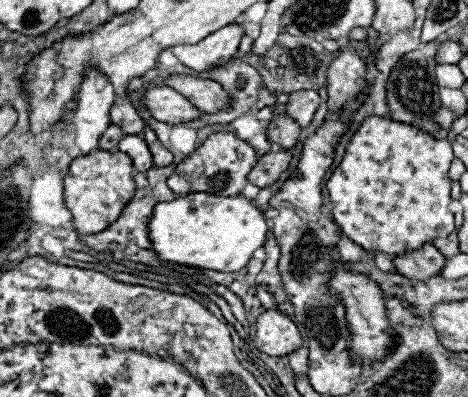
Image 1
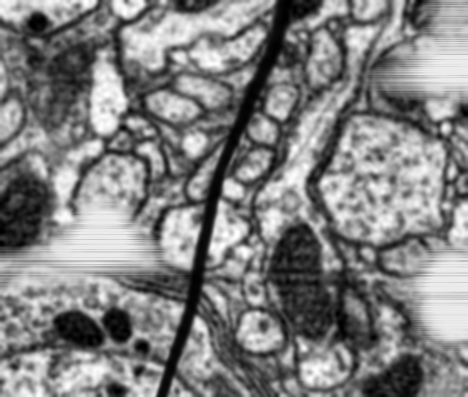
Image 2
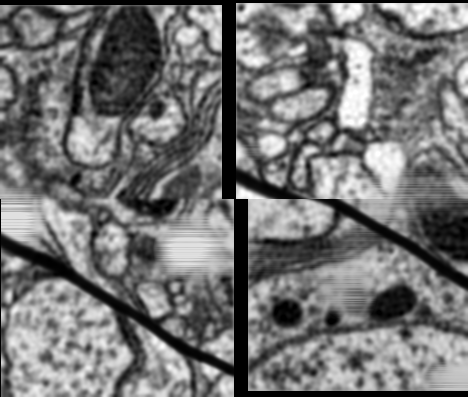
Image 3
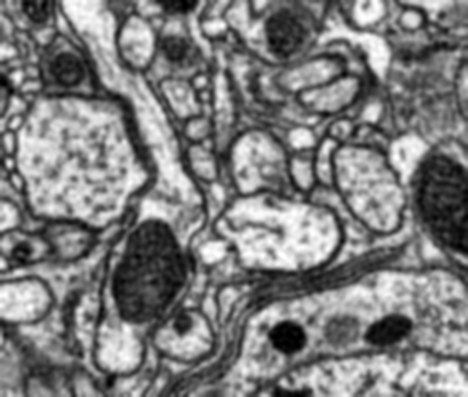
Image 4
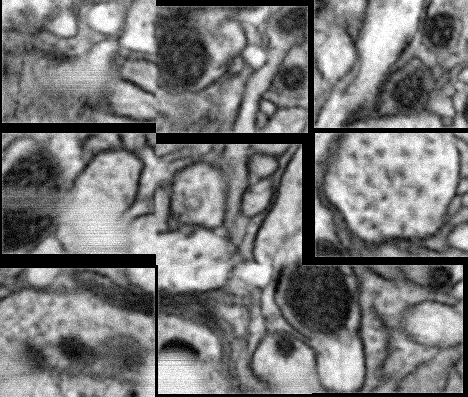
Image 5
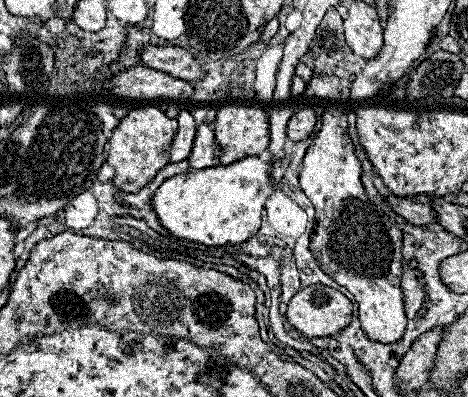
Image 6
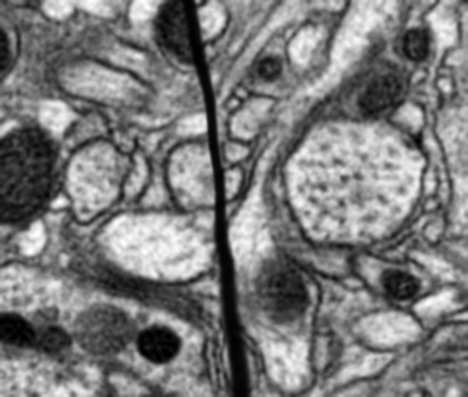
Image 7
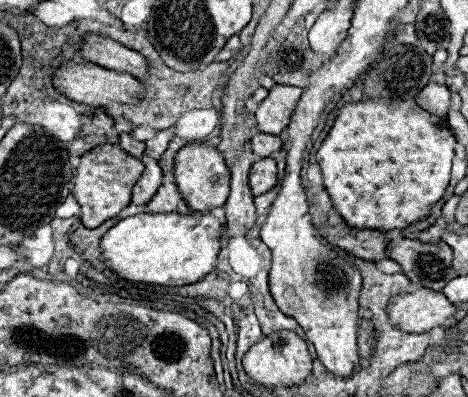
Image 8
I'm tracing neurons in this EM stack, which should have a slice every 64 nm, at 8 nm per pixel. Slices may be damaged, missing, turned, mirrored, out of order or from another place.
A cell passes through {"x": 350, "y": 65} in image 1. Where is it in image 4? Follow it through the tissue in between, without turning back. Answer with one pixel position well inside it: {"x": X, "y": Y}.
{"x": 137, "y": 40}

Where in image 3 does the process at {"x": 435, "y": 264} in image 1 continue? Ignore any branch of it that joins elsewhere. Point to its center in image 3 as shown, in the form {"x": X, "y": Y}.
{"x": 35, "y": 28}

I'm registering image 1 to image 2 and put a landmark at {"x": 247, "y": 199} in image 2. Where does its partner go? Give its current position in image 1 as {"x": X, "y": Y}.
{"x": 259, "y": 202}

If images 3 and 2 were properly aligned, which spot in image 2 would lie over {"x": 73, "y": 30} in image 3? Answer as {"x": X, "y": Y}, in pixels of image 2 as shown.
{"x": 359, "y": 257}

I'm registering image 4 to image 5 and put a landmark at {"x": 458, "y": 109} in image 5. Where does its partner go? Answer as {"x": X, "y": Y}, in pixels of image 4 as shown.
{"x": 18, "y": 85}

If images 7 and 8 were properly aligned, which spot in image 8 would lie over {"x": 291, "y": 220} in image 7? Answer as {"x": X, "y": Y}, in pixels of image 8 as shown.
{"x": 331, "y": 207}

